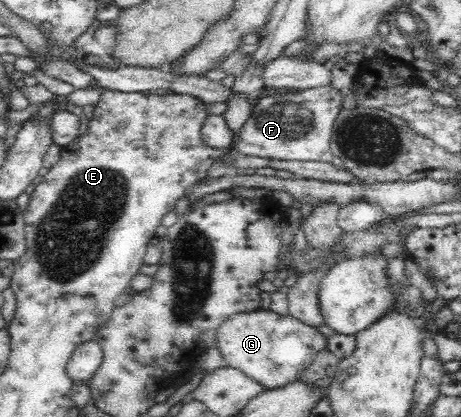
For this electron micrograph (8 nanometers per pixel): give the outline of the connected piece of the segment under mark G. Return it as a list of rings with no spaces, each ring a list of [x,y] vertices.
[[[272,310],[238,312],[225,319],[217,330],[216,348],[220,351],[224,365],[243,371],[250,379],[261,383],[266,389],[276,389],[298,380],[312,363],[314,355],[325,350],[327,338],[316,327],[302,323],[289,314],[281,315]]]

